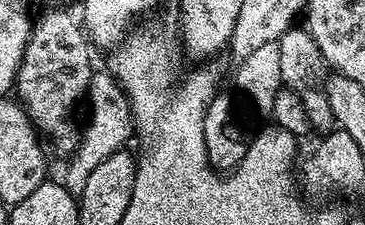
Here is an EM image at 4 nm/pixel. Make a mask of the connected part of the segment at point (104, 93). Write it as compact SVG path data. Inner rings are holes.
M95 71L89 80L89 86L85 94L86 107L90 110L90 124L88 130L83 131L82 143L78 146L74 158L62 182L66 185L66 189L76 198L81 197L84 190L88 174L92 172L104 160L114 152L119 151L130 132L132 133L132 117L129 113L129 104L126 103L126 96L123 94L122 88L109 71Z

